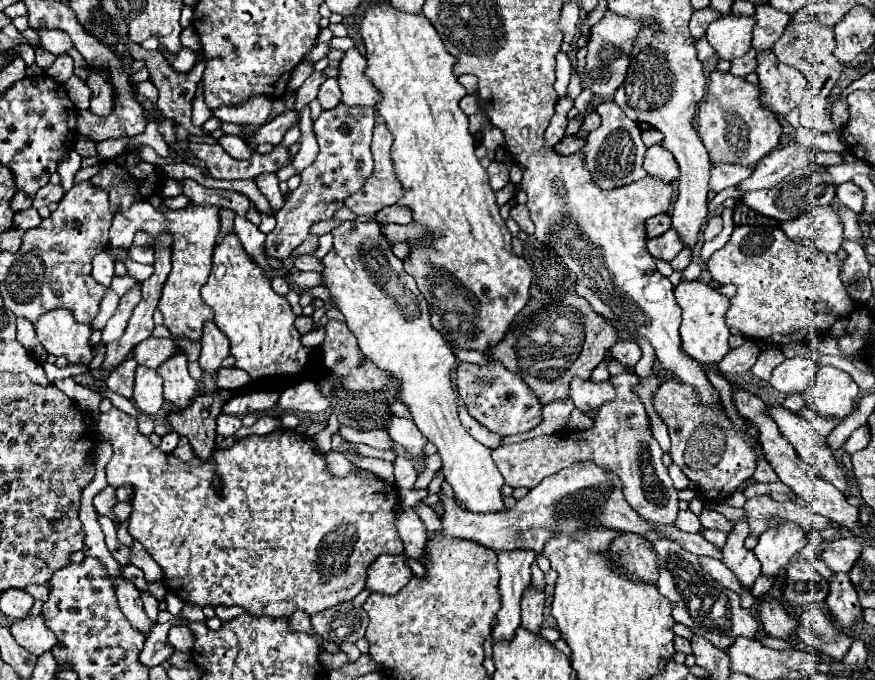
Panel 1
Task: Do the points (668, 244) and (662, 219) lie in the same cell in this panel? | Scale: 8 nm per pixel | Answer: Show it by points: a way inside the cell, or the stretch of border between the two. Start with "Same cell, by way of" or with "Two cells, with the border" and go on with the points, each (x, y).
Two cells, with the border (648, 239), (662, 236), (663, 234), (665, 234), (665, 232), (667, 232), (667, 230), (670, 230), (672, 227)

